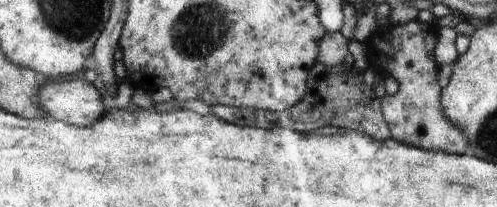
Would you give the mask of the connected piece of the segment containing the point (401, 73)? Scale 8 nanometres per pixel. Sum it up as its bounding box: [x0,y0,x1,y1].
[362,19,472,155]

